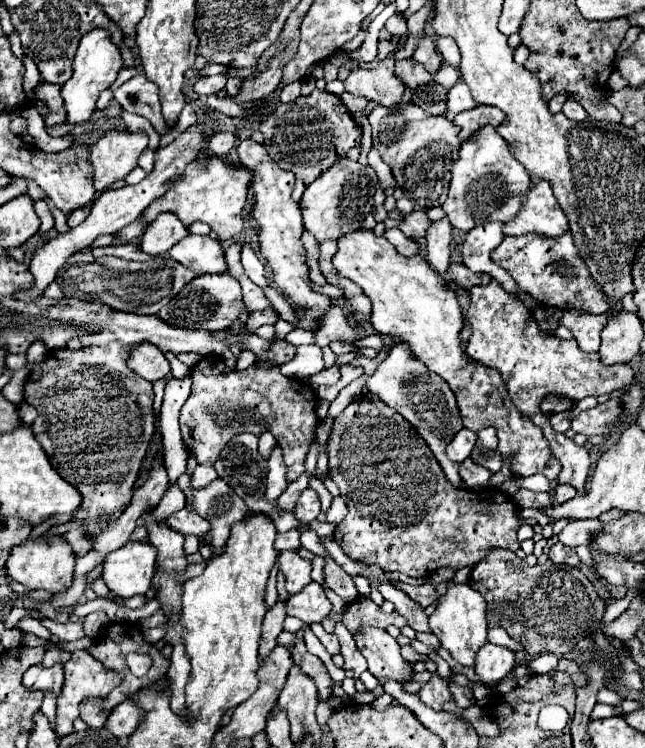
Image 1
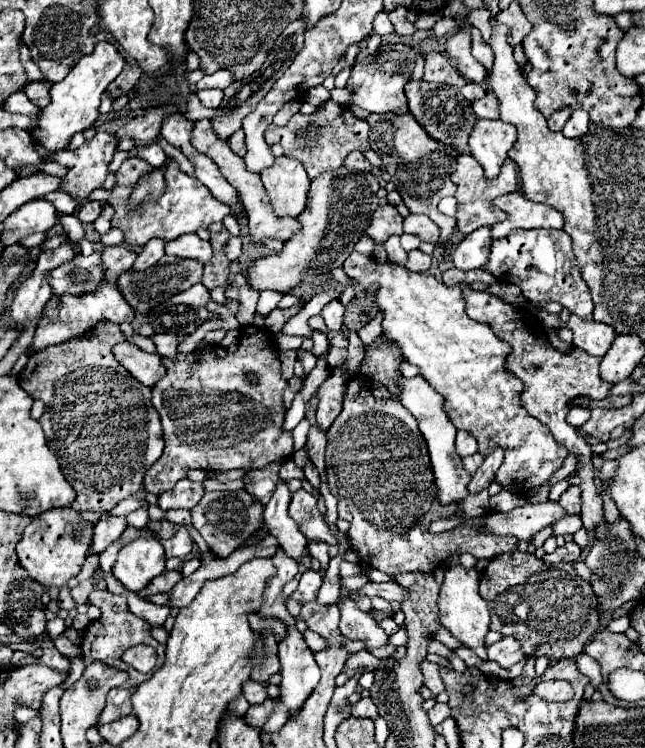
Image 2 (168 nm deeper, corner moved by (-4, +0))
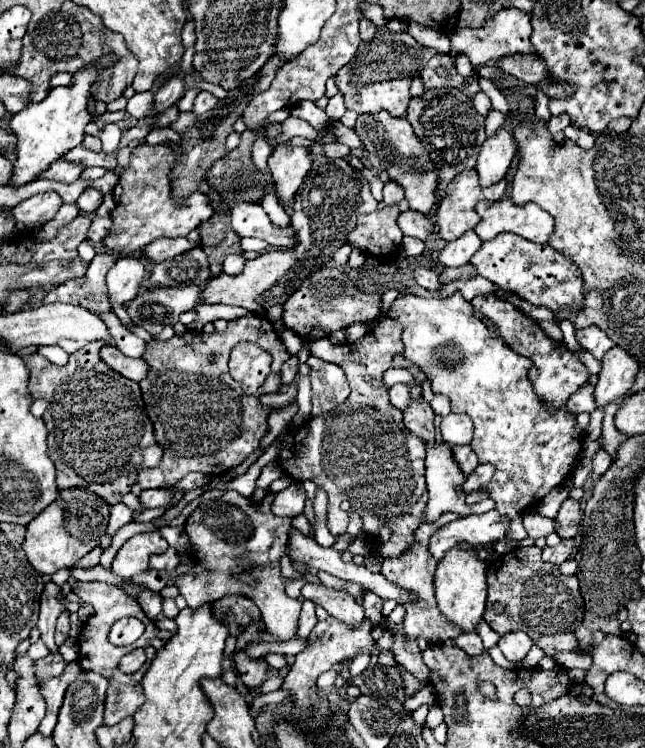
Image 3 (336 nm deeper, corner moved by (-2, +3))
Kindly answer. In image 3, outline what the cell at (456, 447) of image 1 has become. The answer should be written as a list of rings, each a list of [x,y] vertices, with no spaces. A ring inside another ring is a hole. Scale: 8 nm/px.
[[[449,414],[443,418],[441,426],[441,436],[447,444],[469,444],[473,438],[473,422],[465,414]]]

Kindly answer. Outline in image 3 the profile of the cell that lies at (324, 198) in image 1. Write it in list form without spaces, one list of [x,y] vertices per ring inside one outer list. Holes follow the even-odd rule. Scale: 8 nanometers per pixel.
[[[327,156],[315,158],[313,168],[297,190],[293,204],[291,226],[297,232],[299,244],[289,250],[271,250],[255,260],[247,260],[243,272],[237,276],[221,272],[219,276],[211,278],[201,294],[203,302],[241,306],[251,312],[261,312],[275,304],[283,304],[313,270],[331,262],[333,248],[345,244],[345,236],[355,228],[357,216],[369,214],[375,208],[377,200],[371,196],[369,182],[359,176],[359,172],[355,172],[347,160],[331,160]]]

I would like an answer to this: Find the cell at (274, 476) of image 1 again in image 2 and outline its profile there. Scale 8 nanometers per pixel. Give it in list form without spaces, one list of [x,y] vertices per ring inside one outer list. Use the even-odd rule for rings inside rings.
[[[281,479],[277,483],[269,503],[265,505],[263,519],[265,519],[265,525],[269,527],[269,533],[273,533],[279,539],[285,553],[291,559],[299,561],[303,555],[303,549],[307,545],[307,539],[299,531],[299,527],[295,527],[295,521],[289,517],[289,513],[287,513],[289,503],[291,503],[291,491],[287,487],[287,481]]]

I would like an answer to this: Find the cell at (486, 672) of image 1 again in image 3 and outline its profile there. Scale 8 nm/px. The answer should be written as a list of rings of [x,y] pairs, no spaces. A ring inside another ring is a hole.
[[[509,632],[505,636],[501,636],[499,644],[497,644],[503,652],[503,656],[509,662],[519,662],[527,656],[529,648],[533,646],[533,640],[525,634],[525,632]]]

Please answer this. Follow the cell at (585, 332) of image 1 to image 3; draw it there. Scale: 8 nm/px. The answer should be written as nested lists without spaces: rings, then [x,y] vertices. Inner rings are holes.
[[[589,326],[589,328],[581,328],[581,330],[577,330],[577,338],[579,338],[579,342],[583,344],[583,348],[585,350],[589,350],[595,358],[603,358],[603,354],[607,352],[607,350],[611,350],[615,344],[609,340],[609,336],[601,330],[601,328],[597,328],[597,326]]]

